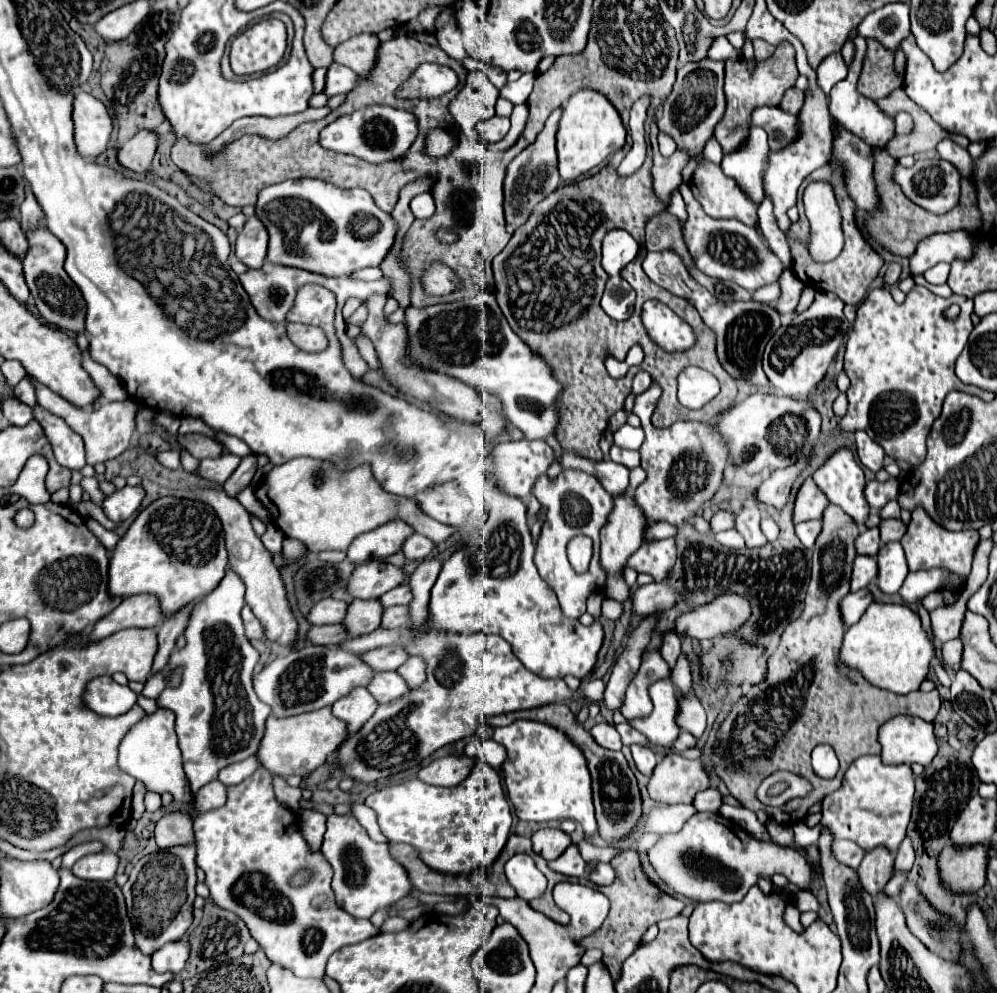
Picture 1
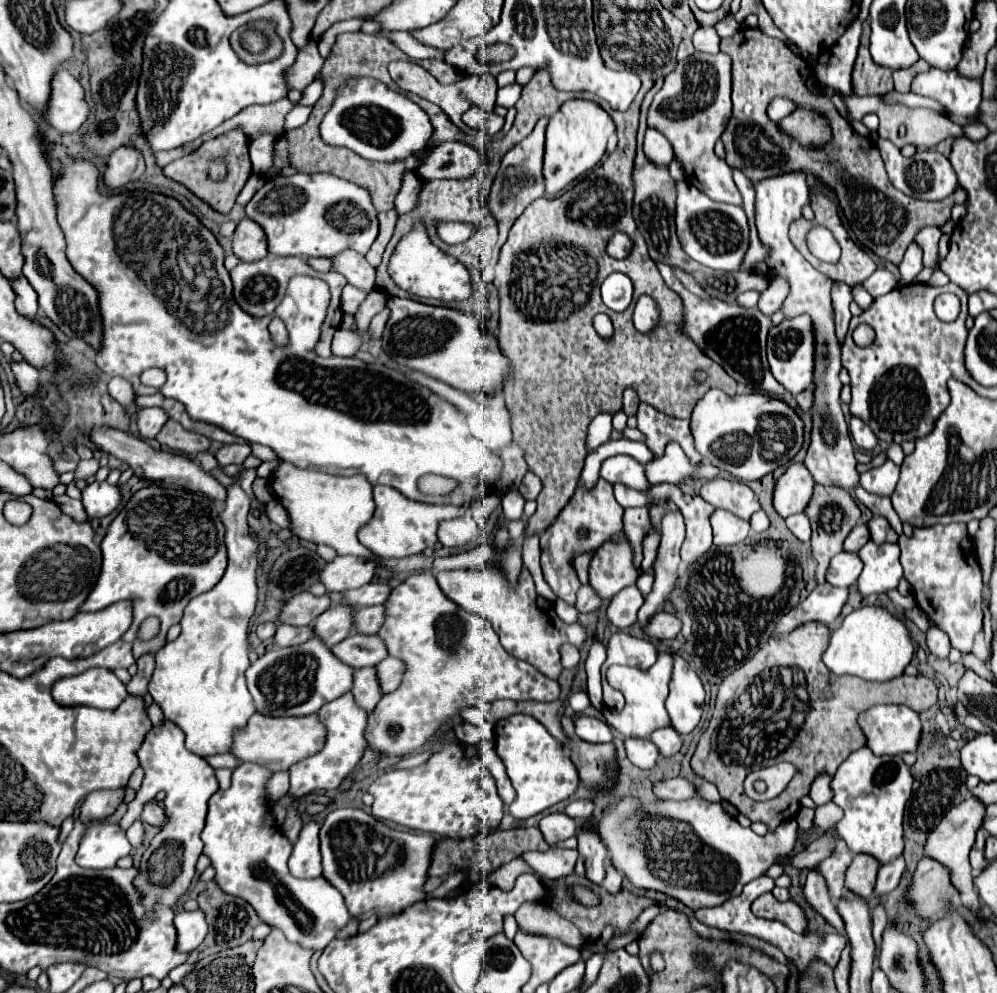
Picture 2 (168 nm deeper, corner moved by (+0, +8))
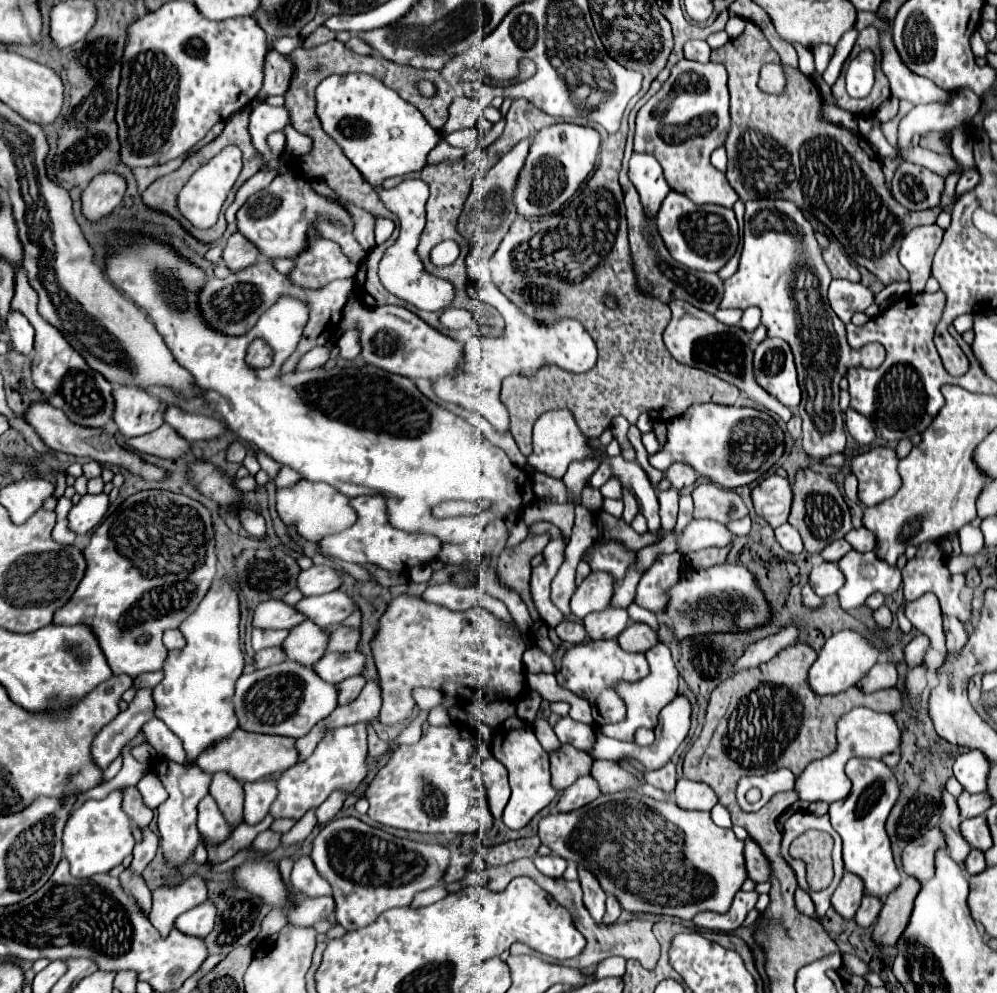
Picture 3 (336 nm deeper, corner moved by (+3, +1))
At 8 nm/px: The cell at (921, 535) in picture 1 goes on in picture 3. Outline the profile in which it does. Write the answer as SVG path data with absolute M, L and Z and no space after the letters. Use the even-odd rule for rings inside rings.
M928 541L922 543L918 547L918 553L914 559L910 559L906 563L906 567L902 569L902 589L904 589L904 599L906 601L914 601L918 597L922 597L924 593L934 593L940 599L942 605L942 613L948 617L956 617L964 623L970 623L970 611L966 609L966 605L960 601L960 589L966 587L964 575L952 575L946 569L946 555L940 551L936 541Z

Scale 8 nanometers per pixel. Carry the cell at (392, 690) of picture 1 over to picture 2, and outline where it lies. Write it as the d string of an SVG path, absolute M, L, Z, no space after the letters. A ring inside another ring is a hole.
M359 668L355 670L355 676L353 676L353 696L355 696L355 702L365 708L367 712L371 712L377 702L381 700L383 692L379 688L379 676L377 676L377 670L375 668Z

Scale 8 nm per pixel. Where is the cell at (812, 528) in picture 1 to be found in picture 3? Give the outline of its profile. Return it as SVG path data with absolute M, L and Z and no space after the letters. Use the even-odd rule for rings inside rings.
M784 523L782 527L774 529L774 535L776 535L776 539L778 539L778 543L782 545L782 549L784 549L784 551L794 553L794 555L802 553L804 545L802 545L802 539L800 539L800 533L798 533L792 525Z

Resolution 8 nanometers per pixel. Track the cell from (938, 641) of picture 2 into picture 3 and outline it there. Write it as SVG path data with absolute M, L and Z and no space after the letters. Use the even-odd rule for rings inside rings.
M918 635L914 637L906 647L904 647L904 661L906 661L906 667L912 669L916 665L922 663L926 651L930 647L930 639L926 635Z

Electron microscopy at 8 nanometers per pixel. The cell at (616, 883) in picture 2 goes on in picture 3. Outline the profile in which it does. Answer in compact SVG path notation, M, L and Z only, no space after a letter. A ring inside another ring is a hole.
M608 895L608 901L606 901L606 915L604 915L604 923L606 925L610 925L610 923L614 923L618 917L620 917L620 903L612 897L612 895Z

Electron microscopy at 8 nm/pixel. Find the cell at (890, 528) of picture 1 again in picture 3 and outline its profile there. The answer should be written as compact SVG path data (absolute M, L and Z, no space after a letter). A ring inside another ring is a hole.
M866 527L848 531L848 535L844 535L844 539L852 545L852 549L856 549L856 551L860 551L860 553L874 551L874 547L876 547L876 537L874 537L874 533L870 533Z

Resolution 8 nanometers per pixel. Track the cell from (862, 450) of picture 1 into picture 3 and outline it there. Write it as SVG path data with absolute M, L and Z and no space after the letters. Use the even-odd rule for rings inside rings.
M852 407L846 411L846 427L848 433L862 445L868 445L874 441L874 427L868 417L860 415L858 411L852 411Z

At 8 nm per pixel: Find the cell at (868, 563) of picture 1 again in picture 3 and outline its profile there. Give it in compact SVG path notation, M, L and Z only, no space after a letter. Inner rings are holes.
M824 561L810 571L808 583L818 597L828 597L828 595L836 595L838 589L844 585L844 575L834 563Z

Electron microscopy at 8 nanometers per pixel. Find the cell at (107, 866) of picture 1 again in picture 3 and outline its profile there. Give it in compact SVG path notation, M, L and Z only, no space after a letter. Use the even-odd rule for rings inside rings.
M116 789L104 799L88 799L78 809L74 809L66 821L62 835L62 853L70 863L70 871L76 877L92 877L96 873L108 873L112 867L120 865L126 855L134 849L134 837L130 827L130 817L122 809L122 793Z

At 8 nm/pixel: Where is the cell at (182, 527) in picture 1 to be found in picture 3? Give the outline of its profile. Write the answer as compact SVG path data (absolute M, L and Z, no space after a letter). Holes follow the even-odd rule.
M150 489L134 493L94 529L90 543L84 547L84 559L84 579L80 581L80 587L76 587L72 599L56 611L52 623L88 625L96 635L114 675L124 673L134 679L142 673L160 671L168 655L168 649L162 643L162 633L166 629L178 629L180 623L196 611L216 575L218 561L214 553L214 529L208 509L186 495L176 495L170 491ZM142 635L148 635L146 643L138 643Z

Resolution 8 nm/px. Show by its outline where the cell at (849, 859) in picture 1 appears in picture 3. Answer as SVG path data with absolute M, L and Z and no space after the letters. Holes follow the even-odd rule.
M750 837L744 841L744 859L746 859L746 869L748 869L748 879L752 879L754 883L762 883L770 877L768 859L764 857L756 841Z

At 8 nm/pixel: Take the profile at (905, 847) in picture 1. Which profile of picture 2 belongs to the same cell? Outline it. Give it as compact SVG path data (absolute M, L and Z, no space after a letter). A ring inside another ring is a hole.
M899 856L899 860L893 860L891 864L883 864L879 868L879 876L877 876L877 886L875 886L875 894L883 896L891 890L897 888L901 874L905 872L905 858Z

